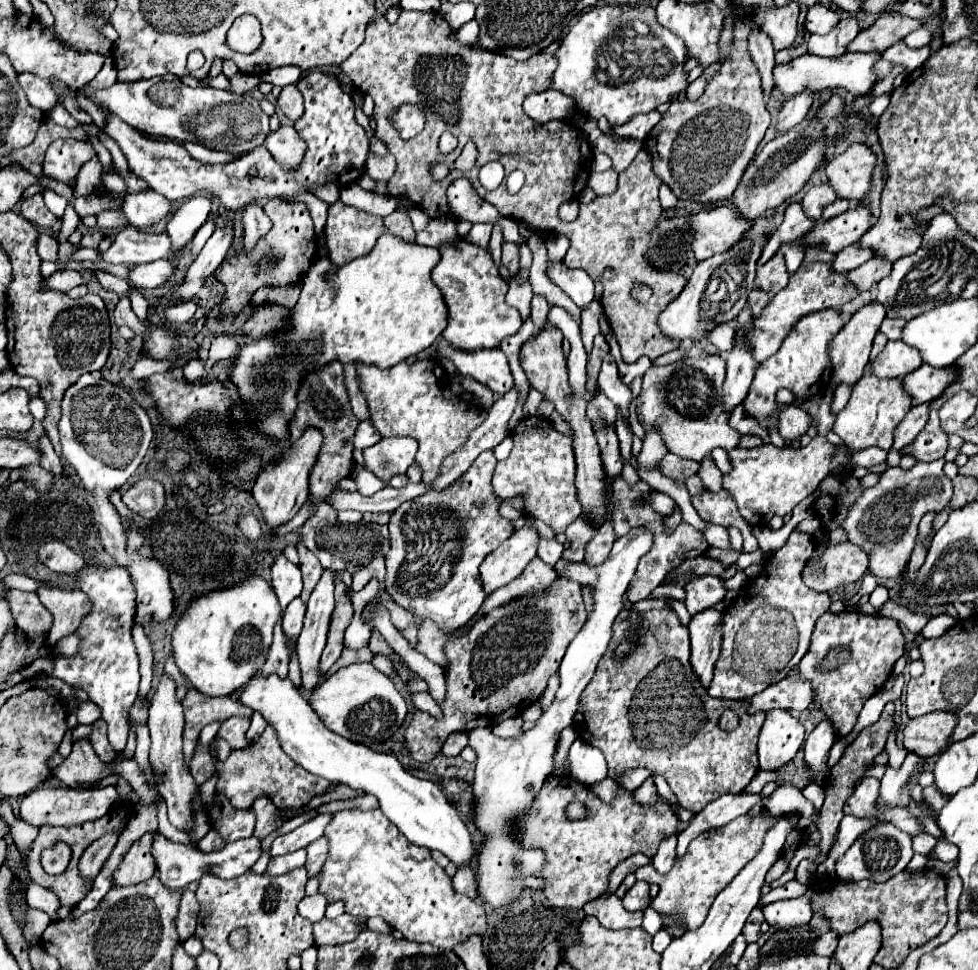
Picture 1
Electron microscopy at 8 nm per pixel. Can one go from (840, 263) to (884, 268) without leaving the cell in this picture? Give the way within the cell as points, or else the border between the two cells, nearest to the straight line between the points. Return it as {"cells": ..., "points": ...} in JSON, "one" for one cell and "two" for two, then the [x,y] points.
{"cells":"two","points":[[848,273],[851,270],[854,270],[855,268],[861,266],[861,264],[868,262],[869,260],[871,260],[871,258],[874,258],[875,256]]}

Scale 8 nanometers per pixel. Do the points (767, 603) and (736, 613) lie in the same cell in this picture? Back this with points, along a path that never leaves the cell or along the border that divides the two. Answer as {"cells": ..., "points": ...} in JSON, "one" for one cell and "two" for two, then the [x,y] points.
{"cells":"one","points":[[748,608]]}

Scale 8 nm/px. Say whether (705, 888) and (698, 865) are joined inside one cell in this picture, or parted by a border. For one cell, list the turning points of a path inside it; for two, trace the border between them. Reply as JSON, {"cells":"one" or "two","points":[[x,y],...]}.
{"cells":"one","points":[[704,887]]}

